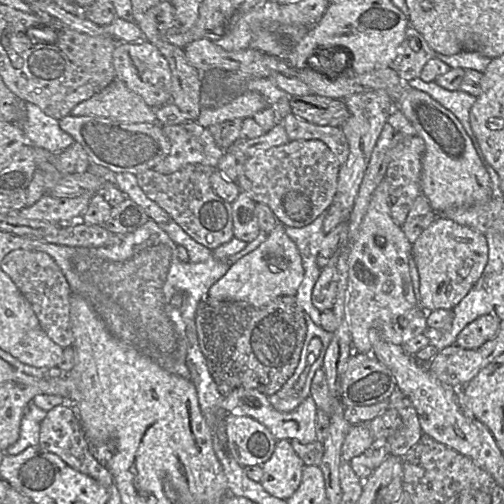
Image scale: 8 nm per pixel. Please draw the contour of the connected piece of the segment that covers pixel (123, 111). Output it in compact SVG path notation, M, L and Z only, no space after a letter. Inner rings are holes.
M119 80L79 103L70 114L104 117L125 123L157 123L156 108L147 105L141 96Z

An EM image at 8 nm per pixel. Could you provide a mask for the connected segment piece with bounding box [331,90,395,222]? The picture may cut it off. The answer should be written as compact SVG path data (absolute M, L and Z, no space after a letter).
M384 90L353 94L343 99L343 101L350 114L347 121L341 127L349 144L349 155L346 162L339 168L337 190L331 205L339 207L339 210L342 213L342 221L347 222L372 151L388 117L395 109L395 105Z

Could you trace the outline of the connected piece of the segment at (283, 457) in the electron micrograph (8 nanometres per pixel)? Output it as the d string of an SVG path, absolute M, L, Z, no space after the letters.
M279 440L270 459L262 466L260 481L270 495L287 500L299 487L304 463L294 451L289 440Z

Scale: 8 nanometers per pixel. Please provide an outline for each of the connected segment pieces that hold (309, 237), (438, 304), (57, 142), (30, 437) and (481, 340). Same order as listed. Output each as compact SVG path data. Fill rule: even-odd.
M326 212L322 213L307 226L285 227L285 232L296 244L302 259L304 276L299 285L295 298L309 318L319 325L321 312L312 304L312 290L319 278L321 269L317 265L317 255L320 244L325 237L323 222Z
M436 216L412 244L411 258L419 273L419 305L422 309L427 312L452 310L481 277L488 261L488 244L484 234L444 216Z
M26 104L26 120L22 131L29 144L52 153L61 153L75 143L59 126L59 120L47 115L39 106Z
M30 402L21 420L19 438L5 450L6 455L17 455L28 447L38 446L41 423L46 415L46 411Z
M495 314L482 315L461 330L455 345L464 349L479 348L497 334L500 323L501 319Z

